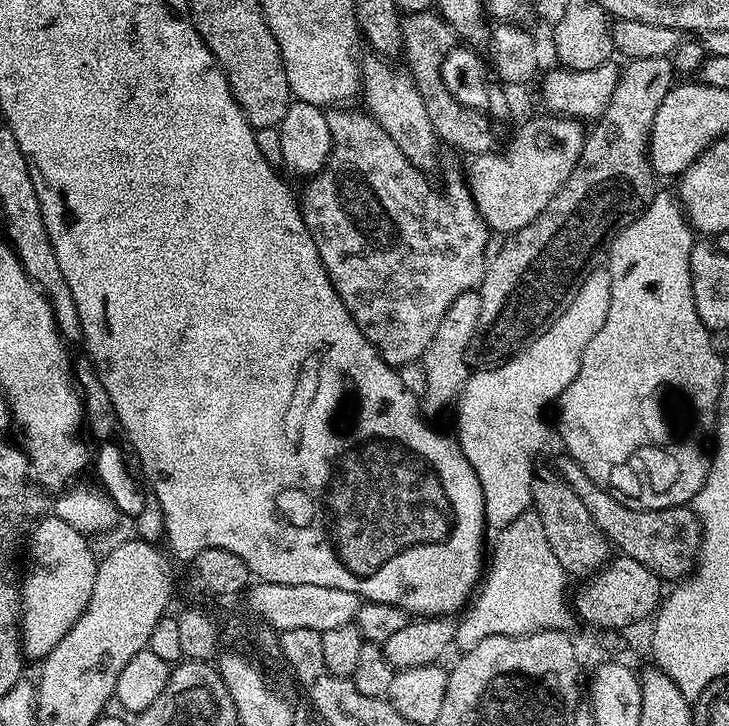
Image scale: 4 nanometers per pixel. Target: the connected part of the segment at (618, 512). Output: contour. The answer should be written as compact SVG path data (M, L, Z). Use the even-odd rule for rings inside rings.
M561 455L556 468L559 479L564 480L578 494L582 506L590 510L594 522L608 539L609 545L619 555L634 558L634 562L642 562L646 570L654 570L661 581L679 582L695 569L700 555L700 520L691 507L663 508L662 510L638 510L630 506L622 506L618 498L614 498L578 462L571 456ZM617 548L617 549L616 549Z

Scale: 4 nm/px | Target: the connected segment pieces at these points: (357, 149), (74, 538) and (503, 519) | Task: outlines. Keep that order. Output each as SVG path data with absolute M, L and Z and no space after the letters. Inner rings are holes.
M336 106L327 113L332 153L328 156L327 170L317 172L305 183L308 185L304 188L304 196L302 192L298 200L300 214L304 217L306 226L310 230L310 238L314 238L314 246L318 246L318 258L327 270L334 290L338 294L338 298L342 298L342 302L354 318L358 330L362 330L362 334L366 334L366 338L380 351L380 357L387 364L393 366L414 364L423 357L425 350L430 346L434 334L438 331L438 322L442 322L442 318L446 318L446 310L450 310L450 302L454 302L454 298L458 298L458 294L479 289L480 283L484 281L486 267L484 251L488 248L490 229L487 222L480 217L472 191L463 179L450 181L444 188L443 196L438 189L432 188L431 182L428 181L429 177L425 173L419 172L406 158L406 154L402 154L402 150L398 150L398 146L394 146L394 138L390 138L390 134L386 134L386 130L382 130L380 123L372 119L367 111L359 111L355 112L352 106Z
M55 514L41 516L27 537L28 569L23 569L20 586L20 643L25 657L43 661L86 610L98 563L88 540L85 533Z
M548 336L544 340L534 338L534 342L530 342L530 346L526 346L517 356L512 356L504 364L498 365L496 368L482 368L473 371L469 375L468 381L461 386L459 393L454 401L454 409L456 408L456 432L460 449L464 451L466 462L470 462L470 466L474 470L474 474L478 478L478 482L482 488L482 498L484 499L484 522L489 529L499 530L514 522L516 518L523 512L532 508L532 486L534 483L534 475L532 476L532 459L539 454L544 448L544 443L548 440L548 428L544 425L543 412L549 408L553 402L559 401L562 393L566 390L566 386L570 386L570 382L574 382L576 375L572 370L566 370L564 358L552 358L552 352L548 350Z

